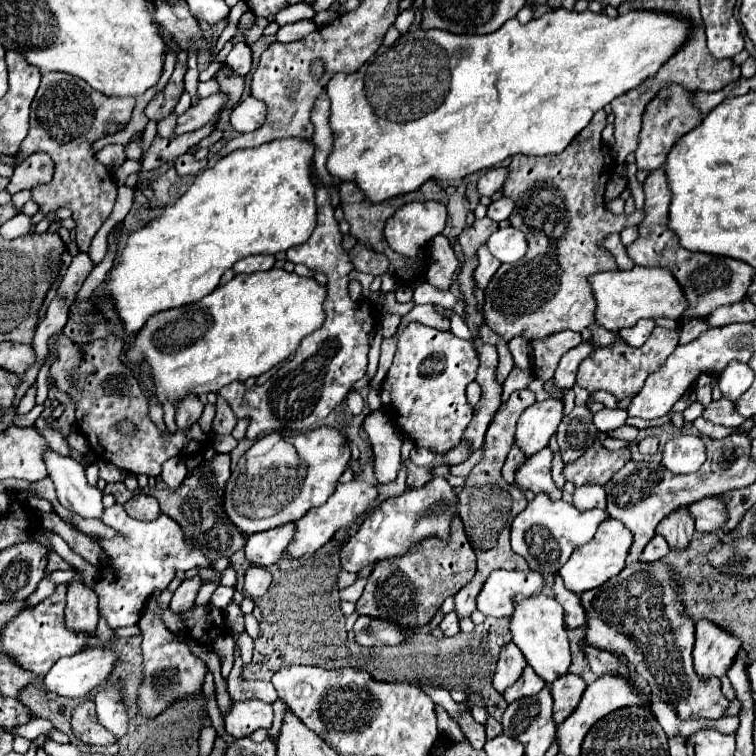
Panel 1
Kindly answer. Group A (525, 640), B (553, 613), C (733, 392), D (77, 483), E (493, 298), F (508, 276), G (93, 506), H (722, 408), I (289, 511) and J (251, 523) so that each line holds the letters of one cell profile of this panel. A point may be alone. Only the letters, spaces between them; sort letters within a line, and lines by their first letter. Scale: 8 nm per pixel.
A B
C
D G
E F
H
I J

